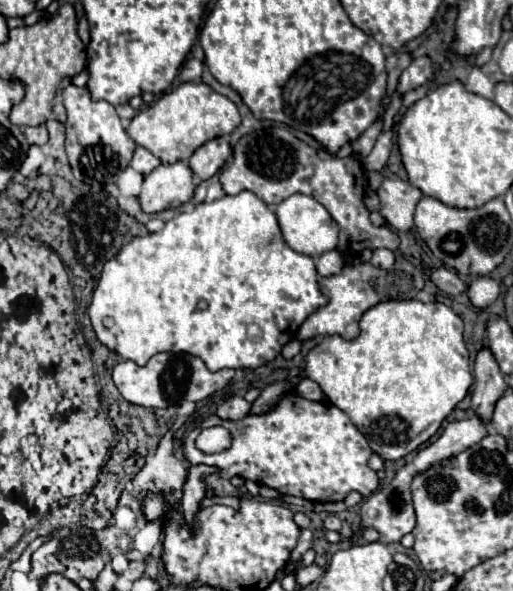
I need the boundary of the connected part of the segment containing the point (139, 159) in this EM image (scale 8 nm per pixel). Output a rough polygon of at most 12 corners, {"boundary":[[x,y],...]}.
{"boundary":[[137,146],[131,166],[149,174],[161,164],[147,148]]}

